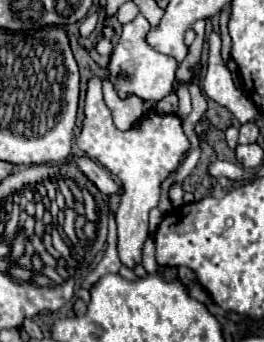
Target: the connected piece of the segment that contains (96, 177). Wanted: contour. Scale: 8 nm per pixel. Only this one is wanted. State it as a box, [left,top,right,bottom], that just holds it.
[76,156,124,196]

